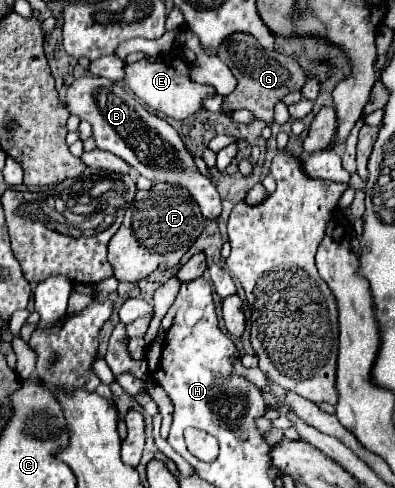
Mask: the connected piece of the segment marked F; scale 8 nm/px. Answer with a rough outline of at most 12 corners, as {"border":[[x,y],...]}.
{"border":[[138,190],[108,244],[120,282],[174,268],[204,228],[188,190]]}

